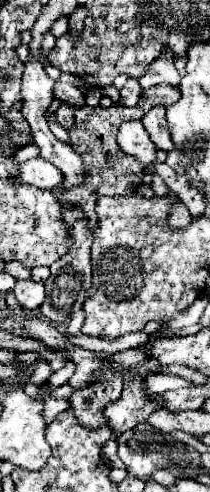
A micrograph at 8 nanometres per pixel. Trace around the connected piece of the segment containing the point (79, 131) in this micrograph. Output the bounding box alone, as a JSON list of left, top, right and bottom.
[52,104,144,216]

